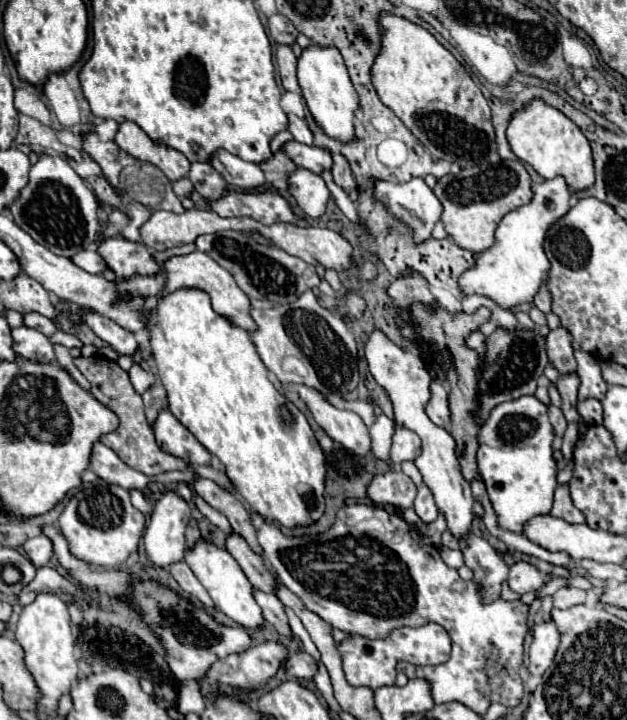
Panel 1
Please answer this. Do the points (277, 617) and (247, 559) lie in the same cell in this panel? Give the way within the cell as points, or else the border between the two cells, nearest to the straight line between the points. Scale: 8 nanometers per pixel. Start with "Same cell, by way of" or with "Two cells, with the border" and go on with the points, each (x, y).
Two cells, with the border (254, 589), (260, 590), (261, 592), (266, 592), (267, 594), (276, 595)

